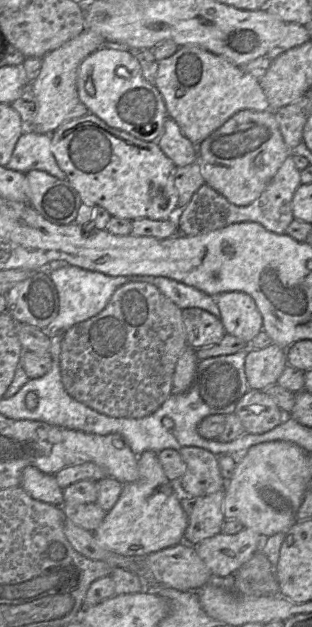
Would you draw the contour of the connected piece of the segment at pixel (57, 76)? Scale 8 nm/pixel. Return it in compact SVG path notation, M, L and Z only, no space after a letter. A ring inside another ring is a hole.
M84 30L41 59L38 76L29 84L29 88L36 98L37 112L27 130L40 134L51 134L64 122L89 113L87 107L78 97L77 69L88 55L104 45L105 40L101 35L90 30Z

